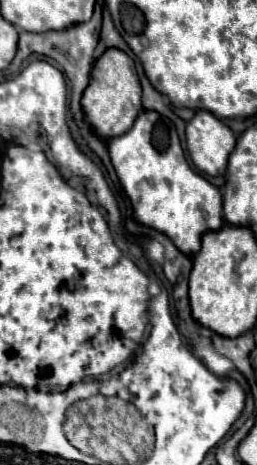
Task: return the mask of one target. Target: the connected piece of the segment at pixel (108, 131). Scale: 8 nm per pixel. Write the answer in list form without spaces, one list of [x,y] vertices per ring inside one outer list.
[[[119,48],[105,50],[105,54],[93,66],[91,82],[81,102],[87,120],[101,138],[115,138],[119,134],[125,134],[141,112],[141,84],[137,78],[135,62]]]

